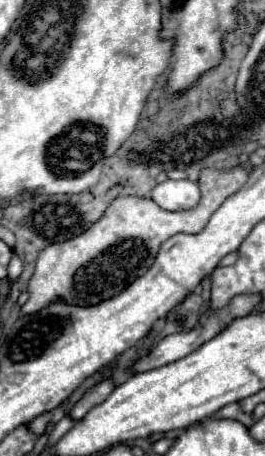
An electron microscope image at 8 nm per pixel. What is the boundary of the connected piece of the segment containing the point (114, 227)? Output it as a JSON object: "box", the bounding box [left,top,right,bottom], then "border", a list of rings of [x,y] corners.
{"box":[21,166,249,314],"border":[[[241,166],[229,170],[201,170],[197,180],[201,188],[201,200],[195,208],[181,212],[163,210],[151,198],[117,198],[107,208],[105,216],[97,220],[87,232],[71,240],[51,244],[39,254],[35,274],[29,280],[29,300],[21,308],[21,314],[37,314],[37,310],[43,310],[45,306],[59,300],[73,306],[95,306],[105,298],[117,296],[121,290],[125,290],[125,286],[129,286],[133,280],[145,274],[145,270],[149,270],[159,246],[165,240],[179,232],[199,234],[207,226],[213,212],[231,194],[241,190],[247,178],[249,170]]]}

